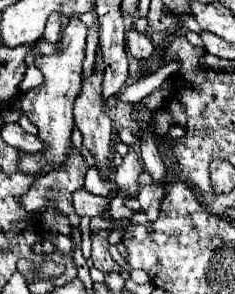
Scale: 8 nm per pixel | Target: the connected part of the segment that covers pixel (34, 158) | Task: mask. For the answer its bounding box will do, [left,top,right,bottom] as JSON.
[17,17,87,176]

